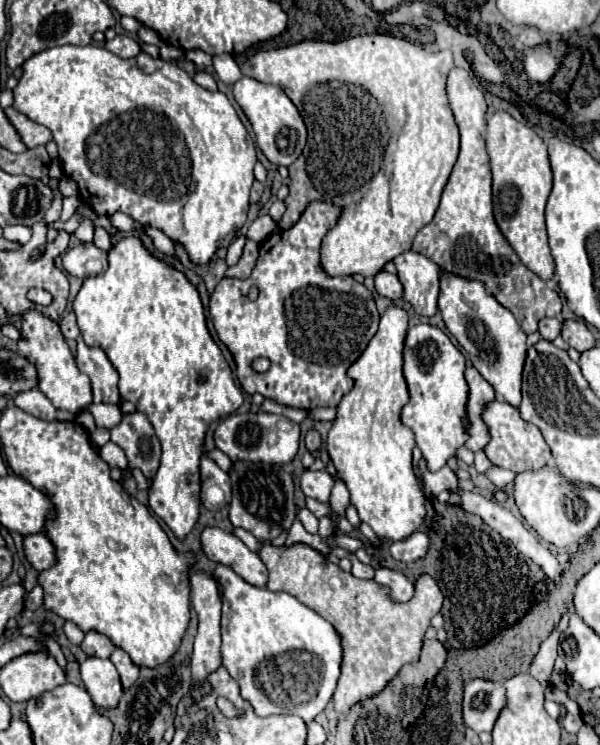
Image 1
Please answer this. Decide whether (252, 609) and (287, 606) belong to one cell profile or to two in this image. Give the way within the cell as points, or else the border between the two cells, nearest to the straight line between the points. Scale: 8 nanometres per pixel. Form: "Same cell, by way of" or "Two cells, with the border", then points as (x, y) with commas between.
Same cell, by way of (269, 612)

